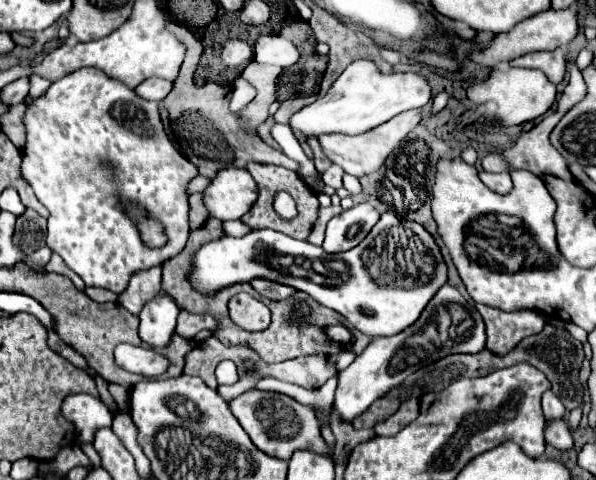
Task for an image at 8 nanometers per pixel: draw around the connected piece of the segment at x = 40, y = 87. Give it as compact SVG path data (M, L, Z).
M29 76L29 84L31 84L29 96L39 96L39 94L43 94L49 88L51 82L45 80L45 78L41 78L41 76Z

